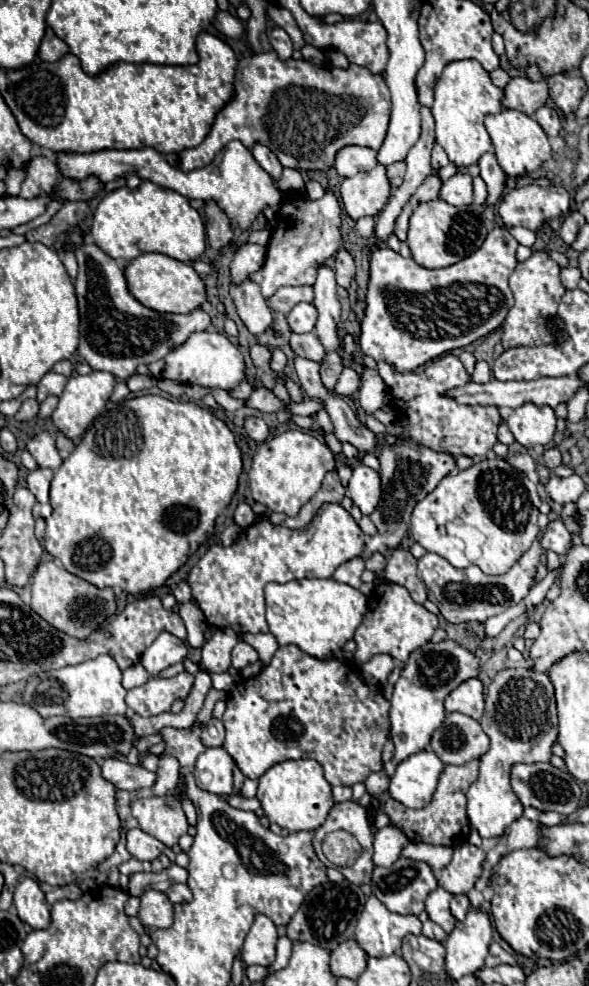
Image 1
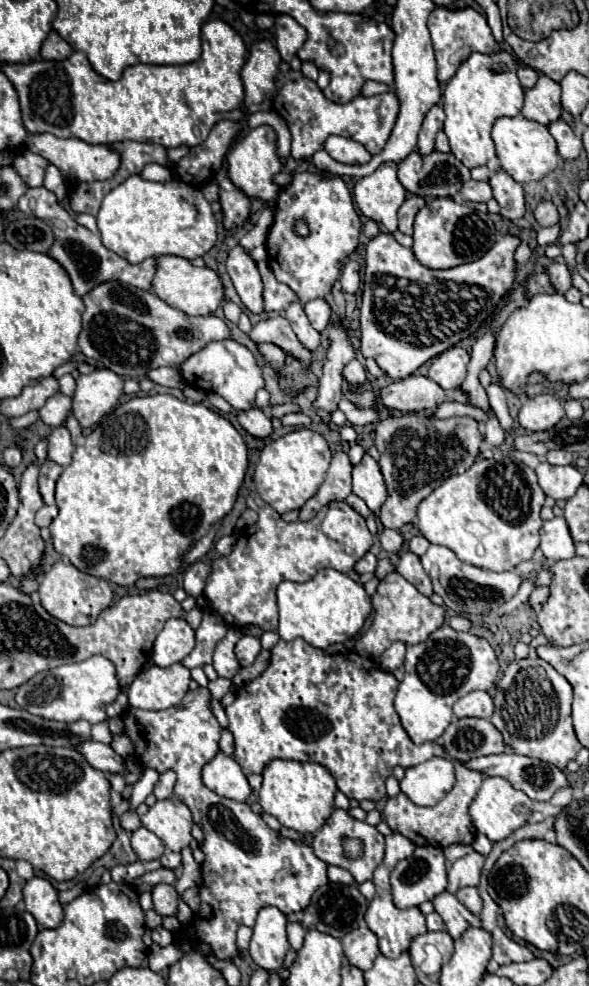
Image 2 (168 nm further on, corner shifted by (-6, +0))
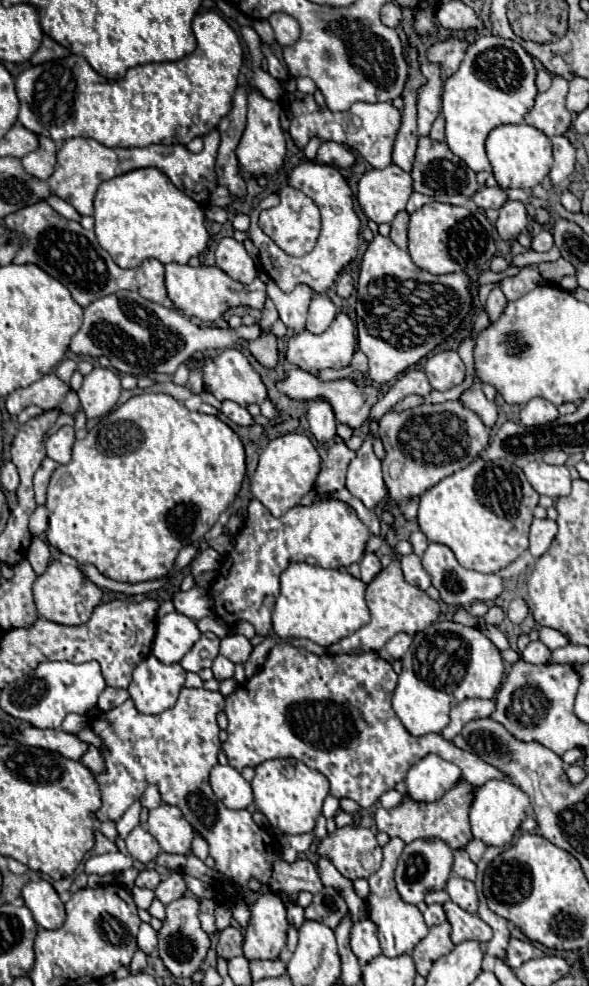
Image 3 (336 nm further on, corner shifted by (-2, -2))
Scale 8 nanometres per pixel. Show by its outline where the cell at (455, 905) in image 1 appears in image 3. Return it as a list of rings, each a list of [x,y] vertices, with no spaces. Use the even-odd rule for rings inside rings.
[[[451,875],[449,881],[447,881],[447,887],[445,891],[449,893],[449,899],[455,901],[461,909],[467,909],[469,913],[475,913],[477,911],[477,891],[475,891],[475,885],[467,879],[461,879],[457,875]]]

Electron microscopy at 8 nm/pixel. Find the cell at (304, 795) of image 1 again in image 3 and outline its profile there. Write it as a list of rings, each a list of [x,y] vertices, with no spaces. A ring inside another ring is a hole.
[[[271,759],[255,767],[255,777],[251,781],[255,805],[269,819],[269,823],[281,833],[299,835],[315,829],[315,821],[321,815],[323,799],[329,795],[329,781],[319,773],[309,769],[303,761],[295,759]]]

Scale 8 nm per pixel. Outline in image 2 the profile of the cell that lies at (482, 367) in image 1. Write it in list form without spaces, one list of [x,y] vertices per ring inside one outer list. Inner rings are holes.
[[[491,383],[487,387],[487,395],[489,395],[489,405],[495,411],[501,427],[505,431],[511,431],[513,429],[513,419],[511,419],[511,415],[507,411],[507,401],[505,401],[505,393],[503,393],[501,385],[499,383]]]

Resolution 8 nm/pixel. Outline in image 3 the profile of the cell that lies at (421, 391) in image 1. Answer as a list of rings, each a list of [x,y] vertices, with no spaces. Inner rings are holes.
[[[439,351],[425,363],[425,373],[433,389],[449,391],[465,377],[465,363],[457,351]]]

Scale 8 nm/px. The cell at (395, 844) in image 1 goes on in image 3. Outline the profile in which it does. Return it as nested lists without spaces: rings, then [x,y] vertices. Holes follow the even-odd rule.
[[[391,837],[389,843],[383,847],[383,863],[381,869],[371,875],[369,881],[369,897],[367,897],[367,905],[369,905],[369,917],[373,919],[373,923],[379,927],[379,943],[383,949],[383,955],[387,957],[399,957],[403,953],[411,953],[413,947],[427,935],[429,927],[423,921],[423,913],[415,907],[415,905],[407,905],[397,889],[395,889],[395,865],[401,857],[405,843],[399,841],[399,837]]]

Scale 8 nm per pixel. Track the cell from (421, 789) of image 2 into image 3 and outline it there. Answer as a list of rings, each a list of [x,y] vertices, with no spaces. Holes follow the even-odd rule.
[[[433,753],[415,763],[405,779],[407,793],[415,801],[437,801],[459,781],[461,769]]]

